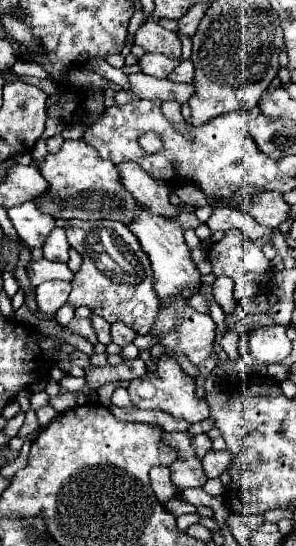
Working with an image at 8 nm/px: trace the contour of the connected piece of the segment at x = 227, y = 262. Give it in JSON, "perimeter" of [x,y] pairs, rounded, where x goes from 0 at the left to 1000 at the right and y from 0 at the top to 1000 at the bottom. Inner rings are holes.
{"perimeter":[[[767,421],[753,440],[726,443],[720,454],[706,458],[706,476],[713,476],[720,498],[733,505],[774,505],[794,516],[794,538],[787,538],[794,549],[868,542],[882,535],[868,513],[916,509],[916,480],[895,473],[882,454],[861,451],[861,443],[848,443],[841,436],[821,432],[814,421]]]}

